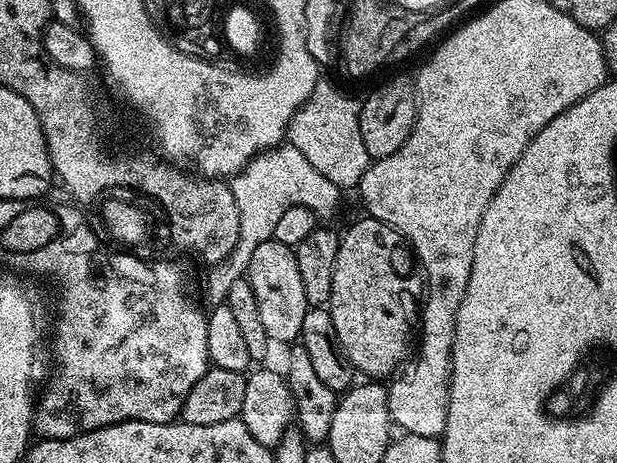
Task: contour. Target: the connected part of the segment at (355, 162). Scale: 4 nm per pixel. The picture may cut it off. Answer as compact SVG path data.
M320 80L312 88L312 96L292 116L288 131L289 145L300 148L304 160L320 172L320 176L332 180L340 188L357 187L358 181L370 166L372 159L368 156L368 148L364 148L364 140L360 137L359 99L345 94L338 86L326 80Z

